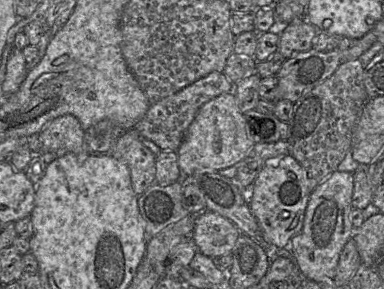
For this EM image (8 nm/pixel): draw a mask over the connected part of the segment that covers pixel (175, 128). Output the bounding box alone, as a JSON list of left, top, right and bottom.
[133,72,234,152]

